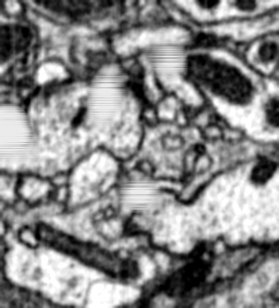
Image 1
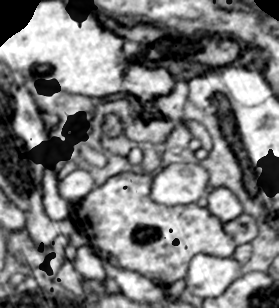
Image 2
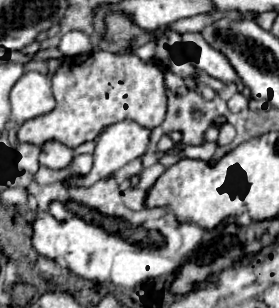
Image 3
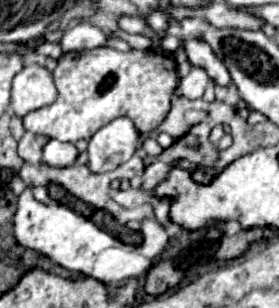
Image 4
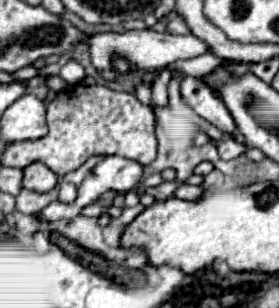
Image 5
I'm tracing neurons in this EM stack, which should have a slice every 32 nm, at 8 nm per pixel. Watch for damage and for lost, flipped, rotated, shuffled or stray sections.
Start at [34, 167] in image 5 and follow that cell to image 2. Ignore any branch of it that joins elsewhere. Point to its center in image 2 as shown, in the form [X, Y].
[225, 205]

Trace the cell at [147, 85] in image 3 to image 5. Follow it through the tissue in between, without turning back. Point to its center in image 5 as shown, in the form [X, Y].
[87, 120]

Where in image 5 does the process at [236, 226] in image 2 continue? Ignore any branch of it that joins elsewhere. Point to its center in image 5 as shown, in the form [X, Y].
[10, 181]

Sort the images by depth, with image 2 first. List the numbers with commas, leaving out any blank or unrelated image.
2, 4, 1, 3, 5

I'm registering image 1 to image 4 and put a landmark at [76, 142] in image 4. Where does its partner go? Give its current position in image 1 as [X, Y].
[54, 178]

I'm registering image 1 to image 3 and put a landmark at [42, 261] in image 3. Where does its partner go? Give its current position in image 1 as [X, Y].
[17, 292]

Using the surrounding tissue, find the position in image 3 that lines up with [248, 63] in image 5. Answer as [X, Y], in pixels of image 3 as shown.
[248, 15]

